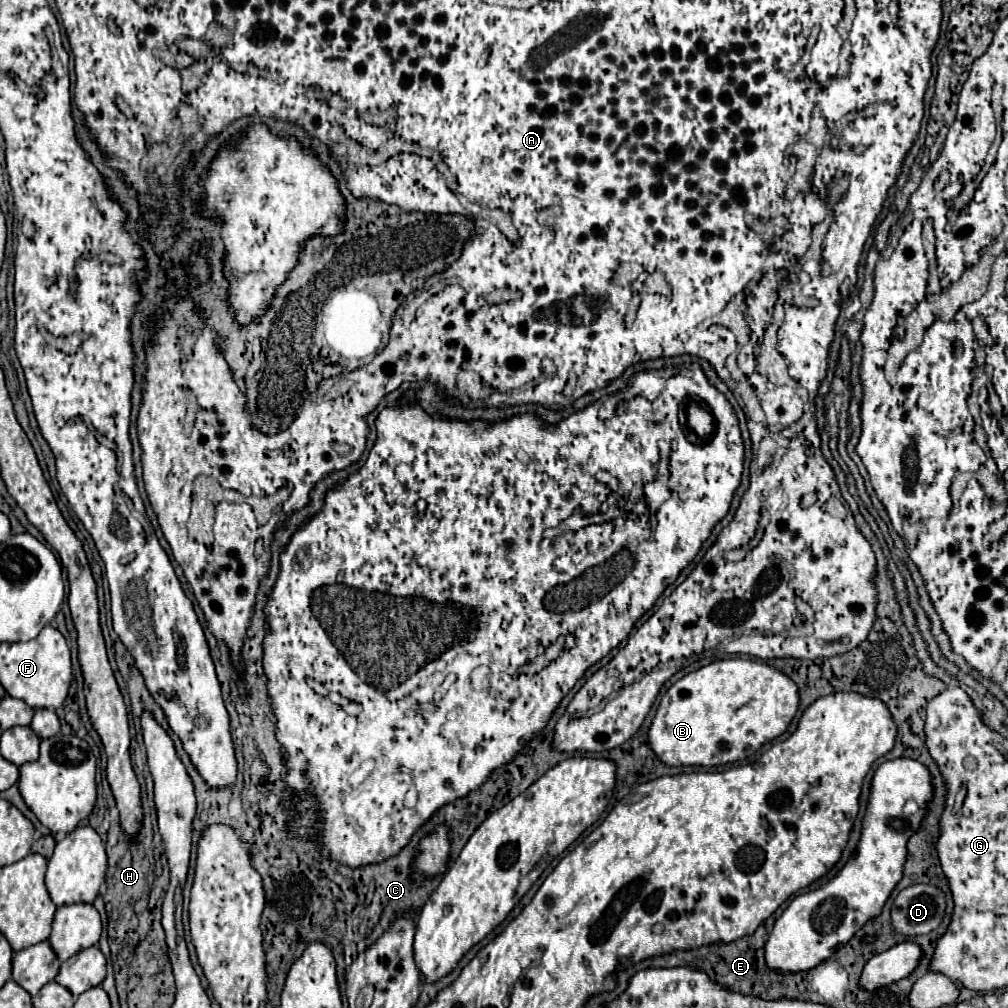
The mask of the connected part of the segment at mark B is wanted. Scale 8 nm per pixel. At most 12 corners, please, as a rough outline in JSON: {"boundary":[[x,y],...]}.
{"boundary":[[722,659],[662,697],[648,743],[714,767],[782,735],[798,685]]}

